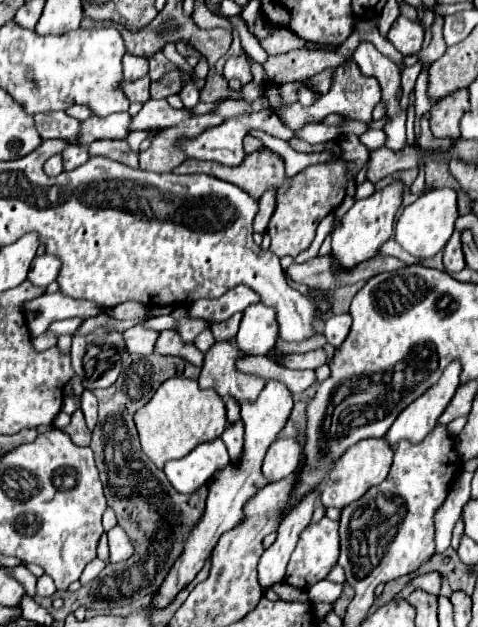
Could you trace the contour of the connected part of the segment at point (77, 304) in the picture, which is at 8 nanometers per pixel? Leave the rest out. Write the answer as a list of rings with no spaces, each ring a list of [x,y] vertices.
[[[59,291],[27,301],[23,307],[25,310],[40,310],[43,313],[43,319],[35,321],[35,324],[28,327],[33,338],[45,332],[52,321],[70,317],[92,317],[100,313],[100,305],[92,303],[92,311],[90,311],[88,301],[68,297]]]

